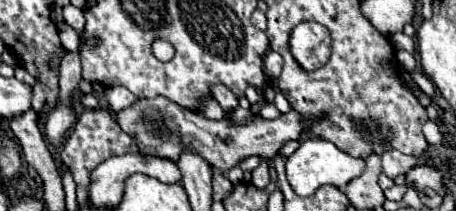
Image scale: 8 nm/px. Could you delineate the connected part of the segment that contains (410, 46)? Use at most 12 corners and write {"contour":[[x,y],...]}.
{"contour":[[393,34],[397,50],[415,54],[415,42],[405,34]]}

